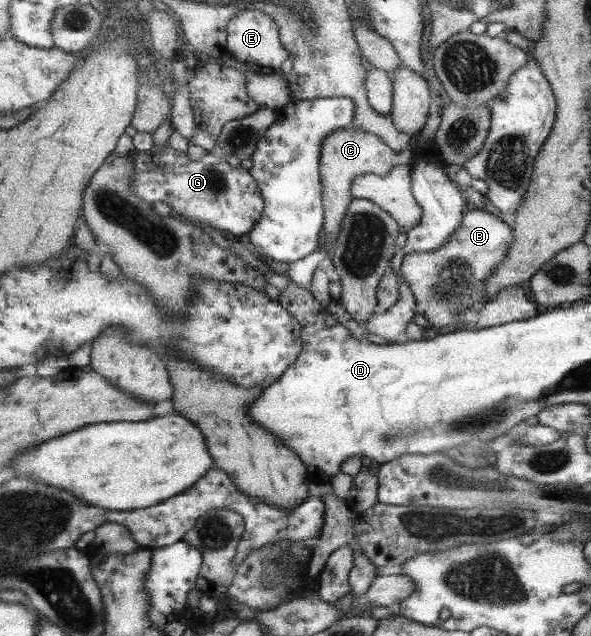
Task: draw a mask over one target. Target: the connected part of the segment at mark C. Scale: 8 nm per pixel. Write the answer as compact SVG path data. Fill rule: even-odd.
M352 126L342 127L341 129L334 129L332 134L329 134L321 143L320 147L320 175L321 175L321 202L324 204L324 224L321 226L322 245L318 245L318 249L322 247L327 256L331 260L331 246L336 240L337 234L341 230L341 222L344 220L348 204L353 200L352 195L349 194L353 178L361 174L376 174L385 175L395 166L410 166L413 162L413 153L410 148L401 150L400 152L392 151L382 140L378 139L374 134L362 132L363 130L353 129Z

